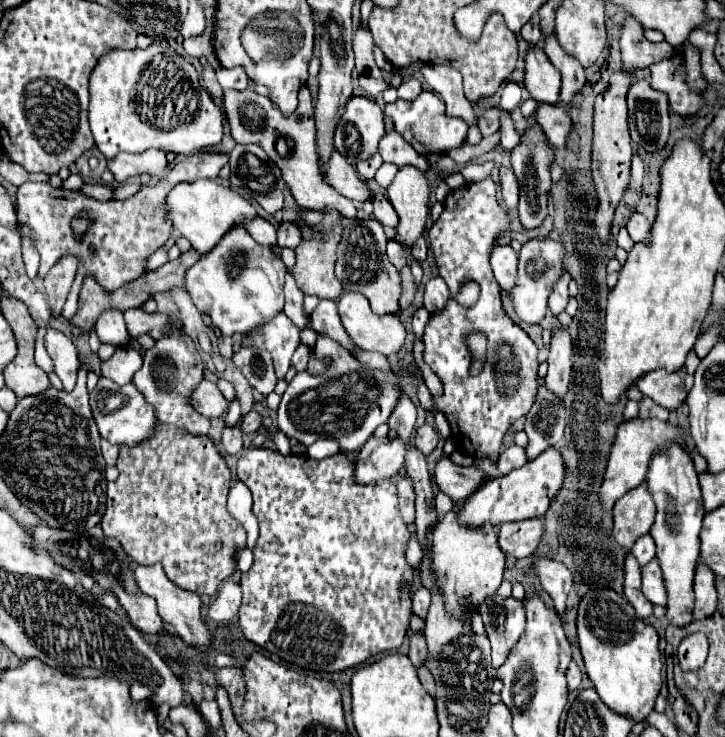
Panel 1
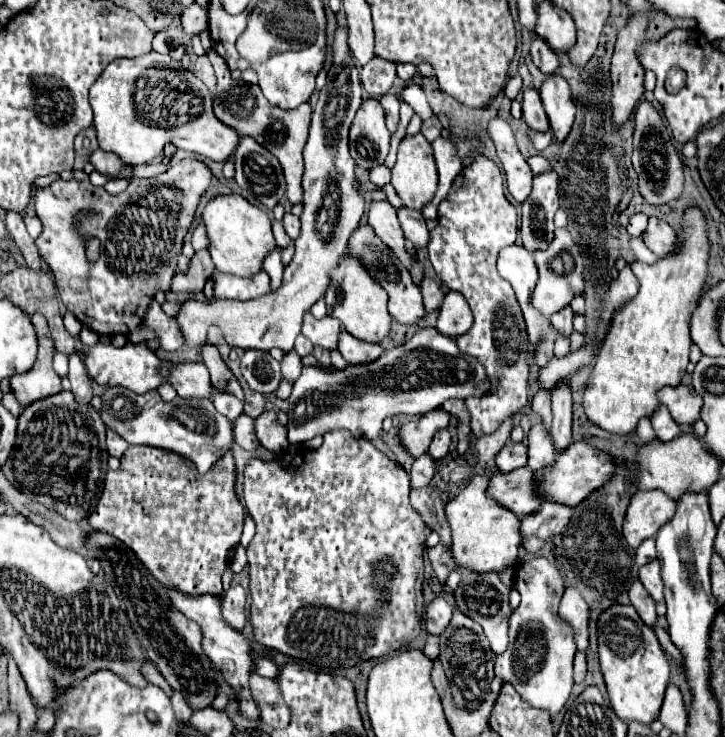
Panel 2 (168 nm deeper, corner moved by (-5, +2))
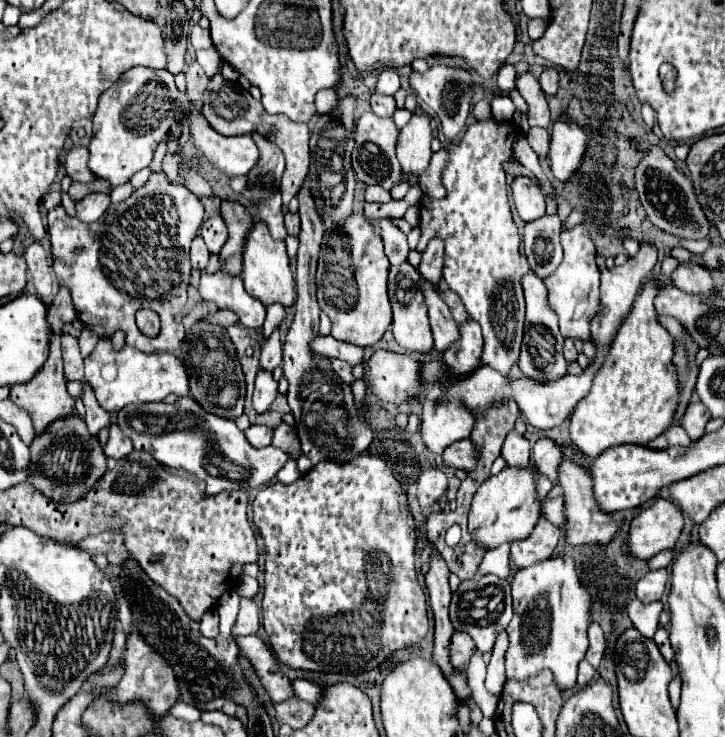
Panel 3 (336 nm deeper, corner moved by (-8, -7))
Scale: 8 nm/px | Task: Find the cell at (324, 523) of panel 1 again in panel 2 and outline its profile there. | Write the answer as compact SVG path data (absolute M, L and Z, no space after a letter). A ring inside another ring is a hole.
M348 431L324 433L322 445L314 451L300 451L288 469L282 469L276 461L250 459L244 471L244 503L256 523L256 535L246 549L250 623L256 641L328 669L354 667L406 647L422 627L422 553L426 537L430 535L430 529L412 509L408 495L408 473L370 441L356 439ZM382 563L392 565L388 581L382 581L378 575ZM388 585L390 601L382 601L388 593L380 589Z

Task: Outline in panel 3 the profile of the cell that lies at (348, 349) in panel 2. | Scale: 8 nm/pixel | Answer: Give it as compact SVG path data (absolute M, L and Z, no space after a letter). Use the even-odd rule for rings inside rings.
M377 350L363 362L363 368L367 388L385 402L401 404L409 400L411 394L415 394L415 386L419 386L419 364L409 354Z

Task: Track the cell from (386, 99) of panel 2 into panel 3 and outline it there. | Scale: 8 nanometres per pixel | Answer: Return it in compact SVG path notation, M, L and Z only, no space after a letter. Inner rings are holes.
M375 92L371 96L371 108L381 118L393 118L393 114L397 110L393 96L383 96L383 94L375 94Z

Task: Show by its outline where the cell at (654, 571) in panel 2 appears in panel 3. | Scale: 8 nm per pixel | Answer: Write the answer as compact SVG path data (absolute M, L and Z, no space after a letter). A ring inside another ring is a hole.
M665 568L645 574L645 576L639 578L639 582L637 582L637 588L635 588L637 598L639 598L641 602L645 602L645 604L661 600L663 592L665 592L667 578L669 578L669 572L667 572Z

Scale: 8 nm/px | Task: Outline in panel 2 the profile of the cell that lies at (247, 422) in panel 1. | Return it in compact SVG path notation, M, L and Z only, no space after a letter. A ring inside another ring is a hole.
M264 411L258 419L256 419L256 435L260 439L260 443L278 453L288 449L288 441L286 441L286 427L278 423L276 411Z

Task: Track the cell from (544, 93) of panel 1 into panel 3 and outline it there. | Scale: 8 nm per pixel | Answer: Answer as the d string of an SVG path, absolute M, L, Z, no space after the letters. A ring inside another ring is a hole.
M565 114L559 116L553 124L551 150L549 150L551 170L557 180L565 182L579 168L585 146L587 146L587 136L583 128L575 122L569 122Z

